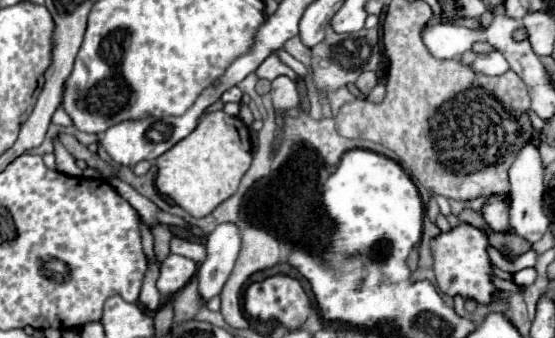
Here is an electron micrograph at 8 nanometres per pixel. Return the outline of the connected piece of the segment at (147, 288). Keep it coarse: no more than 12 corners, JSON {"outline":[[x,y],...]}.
{"outline":[[153,260],[143,278],[141,302],[155,312],[161,306],[161,294],[155,286],[159,264]]}

